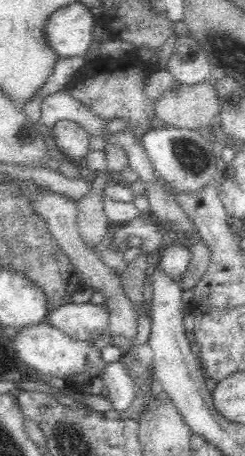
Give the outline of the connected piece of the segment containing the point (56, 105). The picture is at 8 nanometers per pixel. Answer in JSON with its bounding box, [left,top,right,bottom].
[40,90,107,138]

